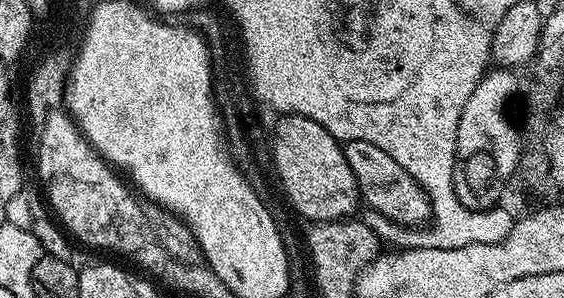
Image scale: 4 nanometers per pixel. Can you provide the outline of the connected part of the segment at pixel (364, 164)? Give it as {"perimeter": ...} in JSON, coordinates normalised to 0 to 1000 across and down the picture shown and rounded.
{"perimeter":[[[642,470],[617,473],[610,500],[615,557],[622,557],[629,584],[633,641],[645,695],[649,685],[663,698],[672,721],[704,752],[746,752],[762,735],[759,651],[743,628],[736,597],[729,597],[729,584],[722,584],[722,570],[715,570],[715,557],[707,557],[707,544],[700,544],[700,530],[693,530],[693,517],[686,517],[686,503],[672,503],[672,490]]]}

